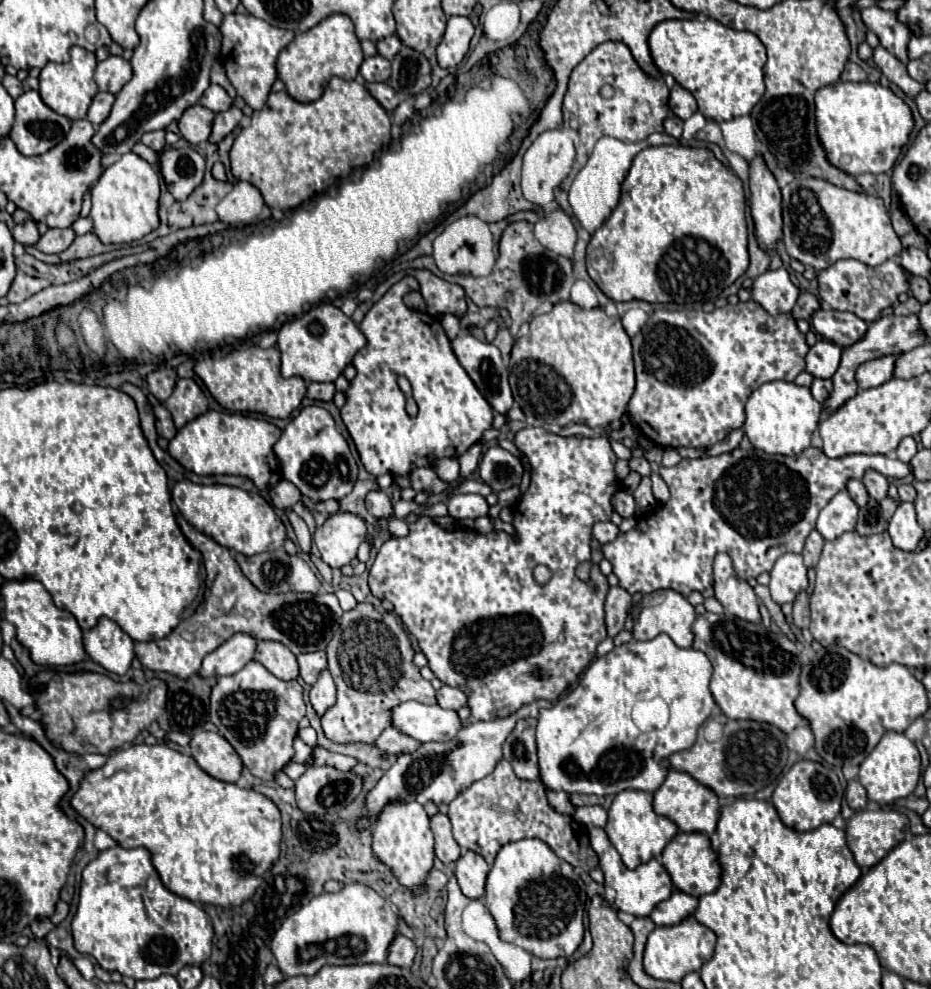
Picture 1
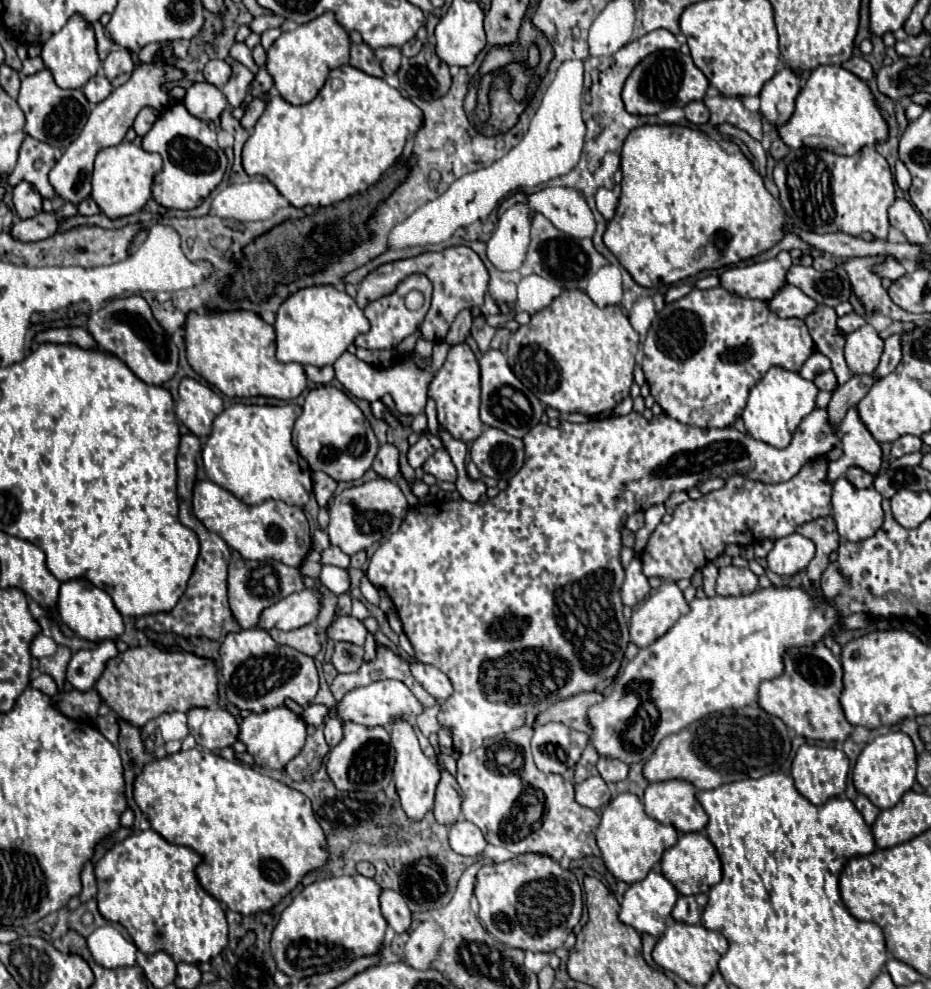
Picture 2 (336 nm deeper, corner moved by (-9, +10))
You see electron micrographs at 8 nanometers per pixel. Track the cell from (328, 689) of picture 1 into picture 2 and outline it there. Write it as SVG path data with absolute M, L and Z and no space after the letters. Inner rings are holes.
M330 715L326 721L324 721L324 737L328 741L330 747L338 745L340 739L342 739L342 721L336 719L334 715Z

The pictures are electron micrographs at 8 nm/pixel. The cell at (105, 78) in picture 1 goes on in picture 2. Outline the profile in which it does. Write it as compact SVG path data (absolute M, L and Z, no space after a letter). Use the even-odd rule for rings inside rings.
M116 49L104 59L104 73L114 87L124 85L134 71L132 53L128 49Z

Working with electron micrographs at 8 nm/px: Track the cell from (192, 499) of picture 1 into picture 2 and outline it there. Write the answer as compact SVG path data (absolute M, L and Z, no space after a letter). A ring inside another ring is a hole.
M198 481L194 485L194 515L214 533L218 533L244 559L276 559L290 567L300 567L304 555L312 549L306 515L300 507L288 505L280 499L268 499L260 505L248 505L212 481Z

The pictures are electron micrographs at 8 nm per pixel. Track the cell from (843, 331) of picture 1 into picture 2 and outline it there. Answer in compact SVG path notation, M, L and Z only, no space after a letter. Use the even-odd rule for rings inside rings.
M786 285L774 299L768 301L768 305L780 317L798 317L798 319L806 319L818 307L818 303L812 297L804 295L794 285Z

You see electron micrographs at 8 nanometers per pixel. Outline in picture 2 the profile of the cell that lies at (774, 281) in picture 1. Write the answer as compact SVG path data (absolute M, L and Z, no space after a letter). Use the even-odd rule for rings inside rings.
M782 251L774 259L732 267L720 277L720 285L740 297L770 301L786 287L786 273L792 265L790 253Z

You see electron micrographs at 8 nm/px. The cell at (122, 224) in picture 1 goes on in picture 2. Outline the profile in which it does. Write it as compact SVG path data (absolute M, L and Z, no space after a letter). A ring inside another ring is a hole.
M122 141L120 145L102 149L96 157L92 175L92 199L96 201L100 211L110 219L120 219L138 213L152 197L152 183L160 169L162 159L156 153L148 153L130 141Z

